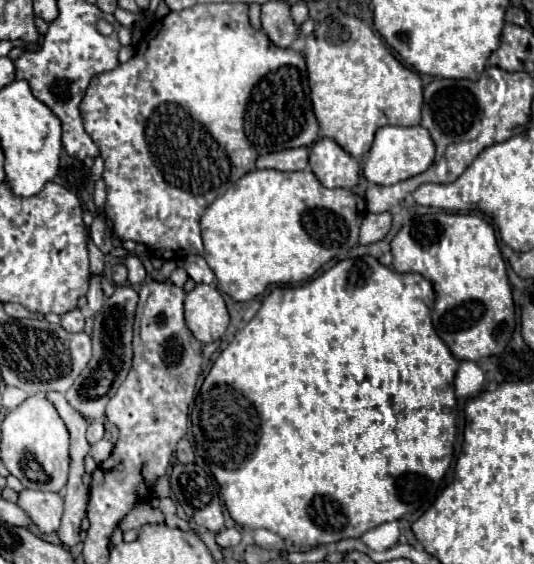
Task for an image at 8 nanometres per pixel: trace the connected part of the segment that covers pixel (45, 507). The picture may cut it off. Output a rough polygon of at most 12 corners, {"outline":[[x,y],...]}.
{"outline":[[25,488],[17,504],[41,532],[59,530],[63,498]]}

